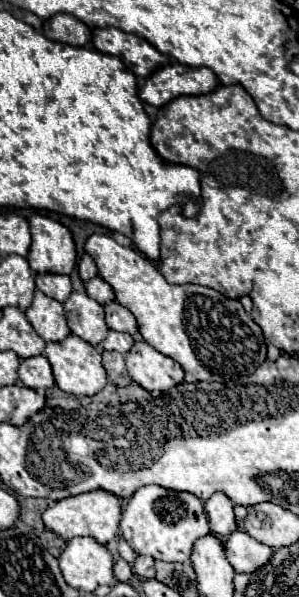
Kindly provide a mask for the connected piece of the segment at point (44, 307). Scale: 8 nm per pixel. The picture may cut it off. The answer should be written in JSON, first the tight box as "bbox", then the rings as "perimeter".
{"bbox":[25,291,71,343],"perimeter":[[[35,291],[33,303],[25,311],[25,317],[33,325],[37,335],[47,343],[49,341],[63,341],[65,337],[71,335],[67,321],[65,321],[63,305],[51,297],[43,295],[41,291]]]}

